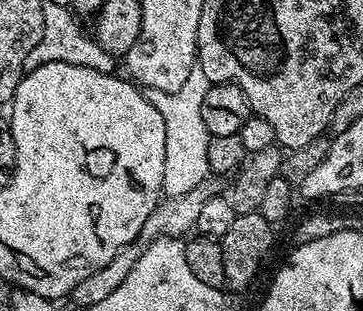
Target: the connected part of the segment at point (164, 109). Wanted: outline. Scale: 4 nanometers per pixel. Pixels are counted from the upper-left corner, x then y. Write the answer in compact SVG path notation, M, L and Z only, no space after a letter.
M197 68L190 71L190 79L186 79L185 85L179 91L167 93L166 91L154 91L153 89L147 90L148 102L155 107L158 115L162 115L162 123L166 123L166 171L162 171L162 187L164 193L169 197L186 195L188 191L194 191L194 187L198 187L203 181L209 180L208 142L210 138L206 131L206 123L202 119L202 99L206 99L209 84L204 72Z

